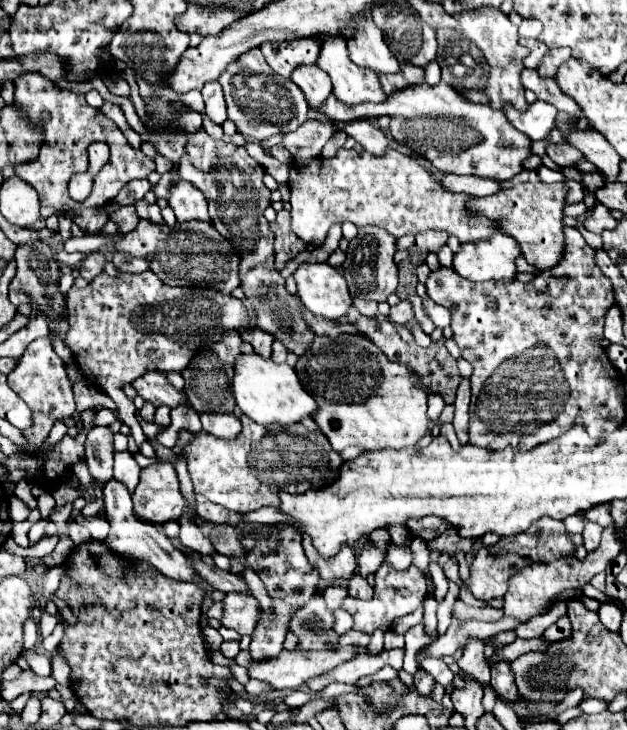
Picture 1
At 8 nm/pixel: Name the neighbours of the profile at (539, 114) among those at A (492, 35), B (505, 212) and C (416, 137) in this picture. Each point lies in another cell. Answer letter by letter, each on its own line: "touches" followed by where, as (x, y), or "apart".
A: touches (515, 107)
B: apart
C: touches (514, 126)

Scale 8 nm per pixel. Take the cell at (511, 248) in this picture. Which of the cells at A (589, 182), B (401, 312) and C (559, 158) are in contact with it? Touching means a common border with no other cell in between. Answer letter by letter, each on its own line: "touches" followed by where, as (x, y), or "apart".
A: apart
B: apart
C: apart

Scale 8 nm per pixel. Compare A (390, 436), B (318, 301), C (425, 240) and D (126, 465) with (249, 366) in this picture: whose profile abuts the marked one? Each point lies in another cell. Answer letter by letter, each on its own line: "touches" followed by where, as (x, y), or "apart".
A: touches (306, 390)
B: apart
C: apart
D: apart

